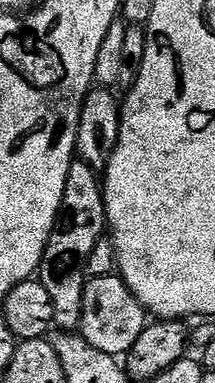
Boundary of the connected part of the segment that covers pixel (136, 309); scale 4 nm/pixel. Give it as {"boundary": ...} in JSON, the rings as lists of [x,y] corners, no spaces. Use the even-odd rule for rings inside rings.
{"boundary":[[[119,274],[93,276],[85,283],[78,332],[86,342],[90,342],[90,346],[94,346],[94,350],[102,350],[102,354],[117,358],[127,357],[134,342],[138,342],[142,330],[147,328],[149,323],[149,313],[140,305],[138,298],[134,298],[134,294]]]}

